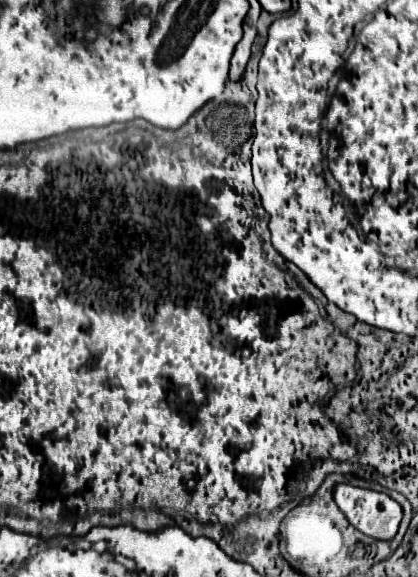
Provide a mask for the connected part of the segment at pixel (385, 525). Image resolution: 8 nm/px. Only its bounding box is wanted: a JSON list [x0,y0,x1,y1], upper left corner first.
[334,485,402,539]

